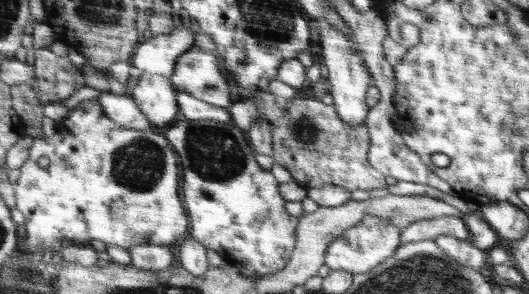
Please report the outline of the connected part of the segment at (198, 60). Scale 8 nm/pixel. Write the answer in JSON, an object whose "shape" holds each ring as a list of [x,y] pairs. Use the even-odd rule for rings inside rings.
{"shape":[[[192,47],[175,63],[175,71],[169,77],[178,91],[185,91],[218,107],[228,109],[232,105],[230,83],[222,73],[216,50]]]}

